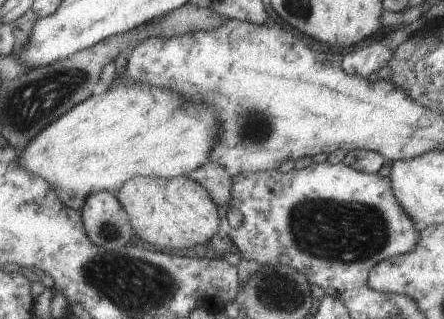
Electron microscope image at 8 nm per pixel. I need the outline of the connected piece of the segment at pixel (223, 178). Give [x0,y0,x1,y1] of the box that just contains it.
[185,160,232,206]

